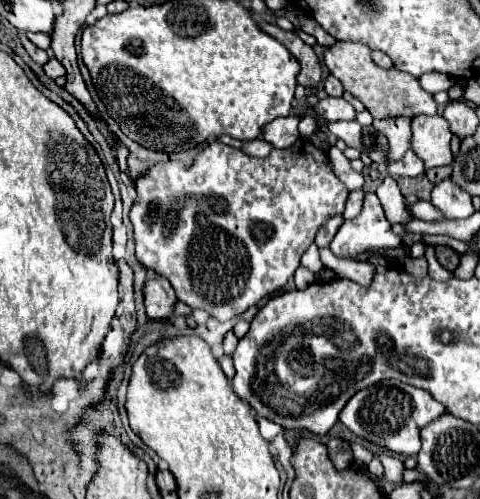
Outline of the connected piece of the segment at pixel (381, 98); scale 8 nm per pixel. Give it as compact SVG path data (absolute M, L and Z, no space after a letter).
M339 40L325 50L323 60L329 72L343 84L343 88L351 92L357 100L361 100L363 106L371 112L371 116L377 120L399 118L399 116L413 120L415 116L421 116L421 114L437 114L437 102L433 94L425 92L415 76L395 68L389 68L389 70L379 68L373 62L371 50L365 44Z

